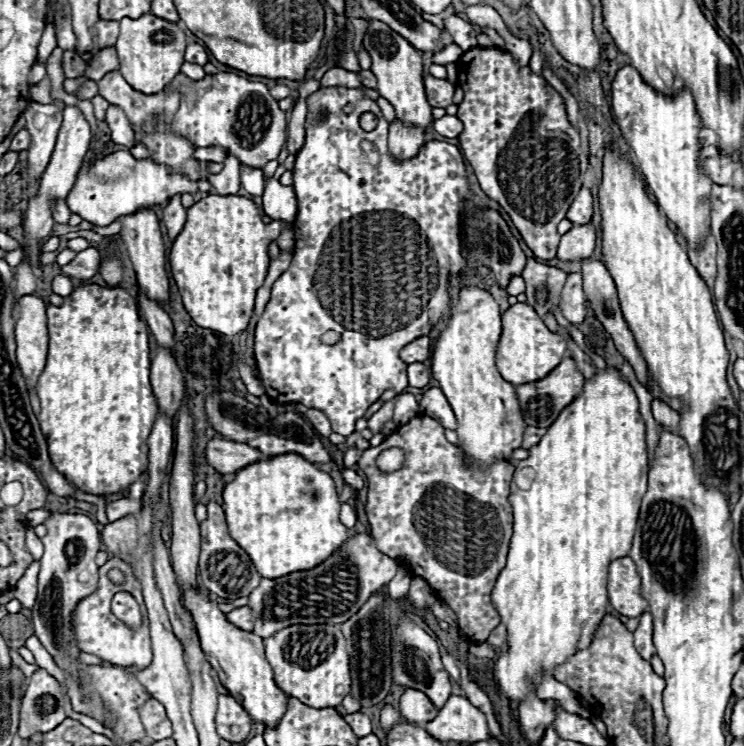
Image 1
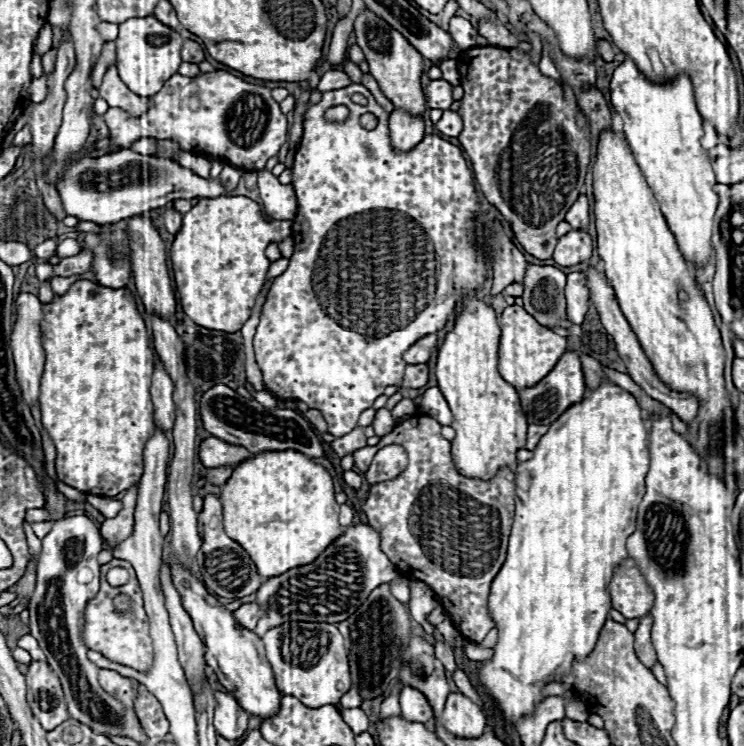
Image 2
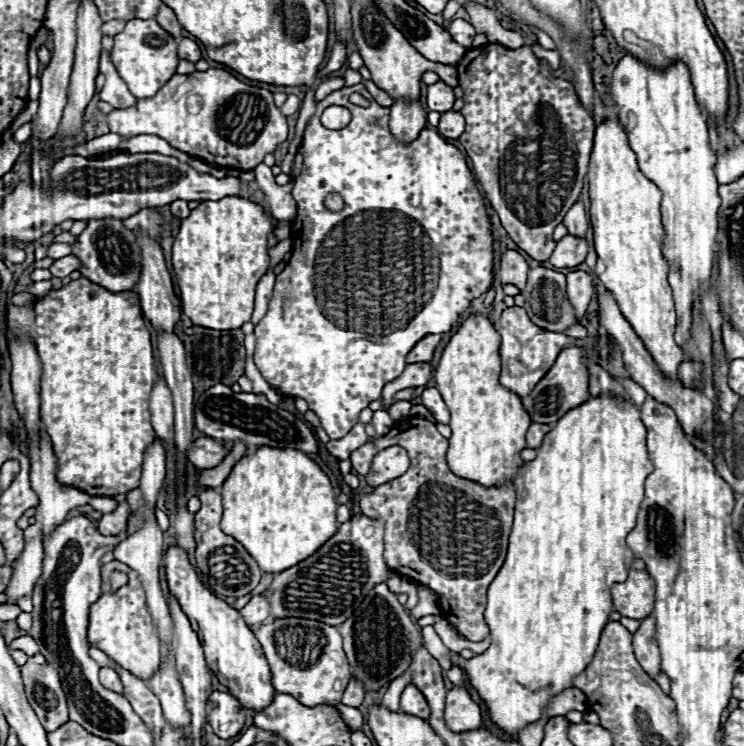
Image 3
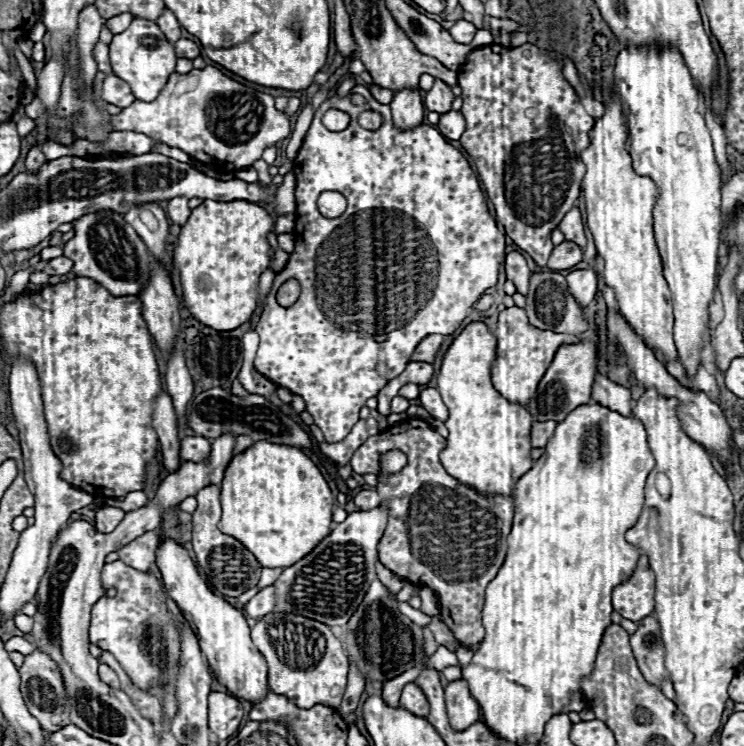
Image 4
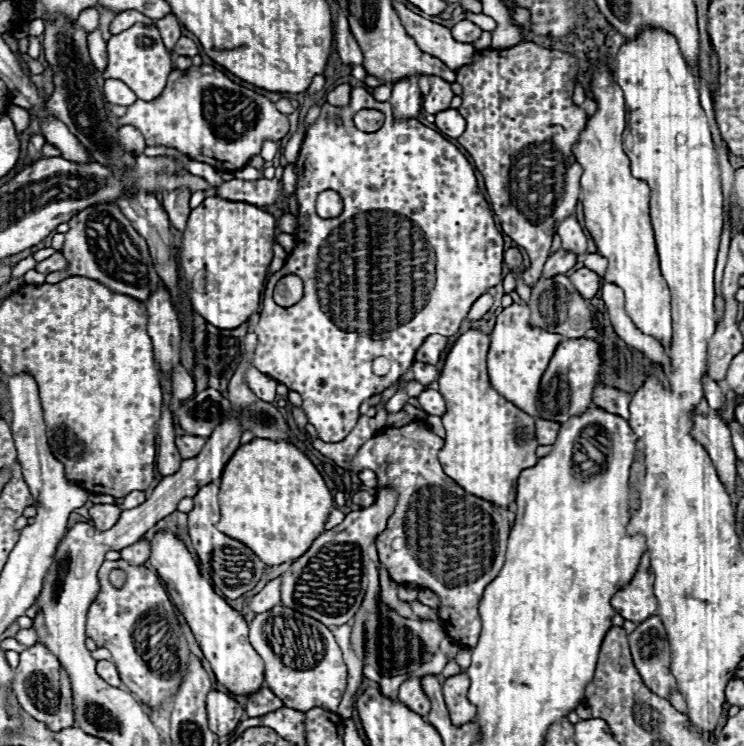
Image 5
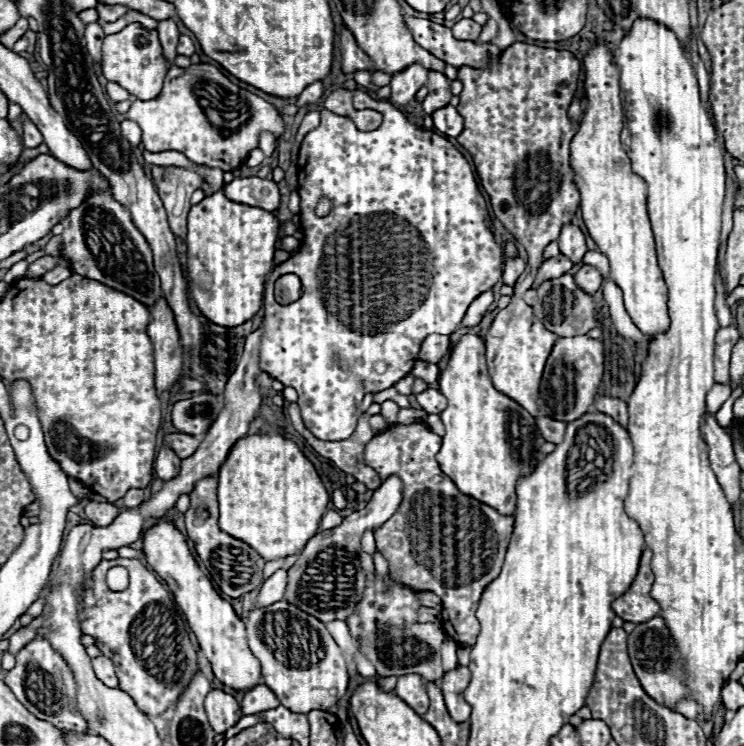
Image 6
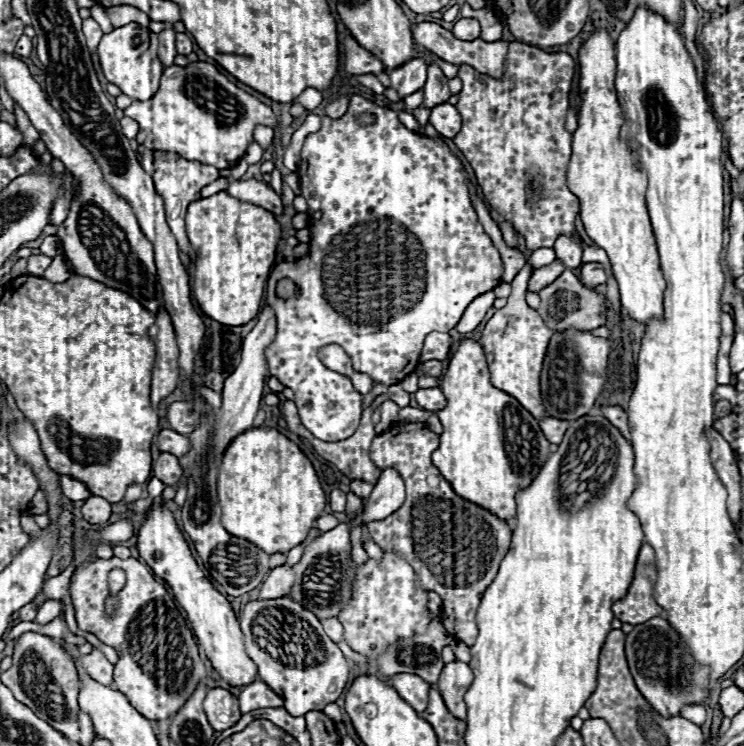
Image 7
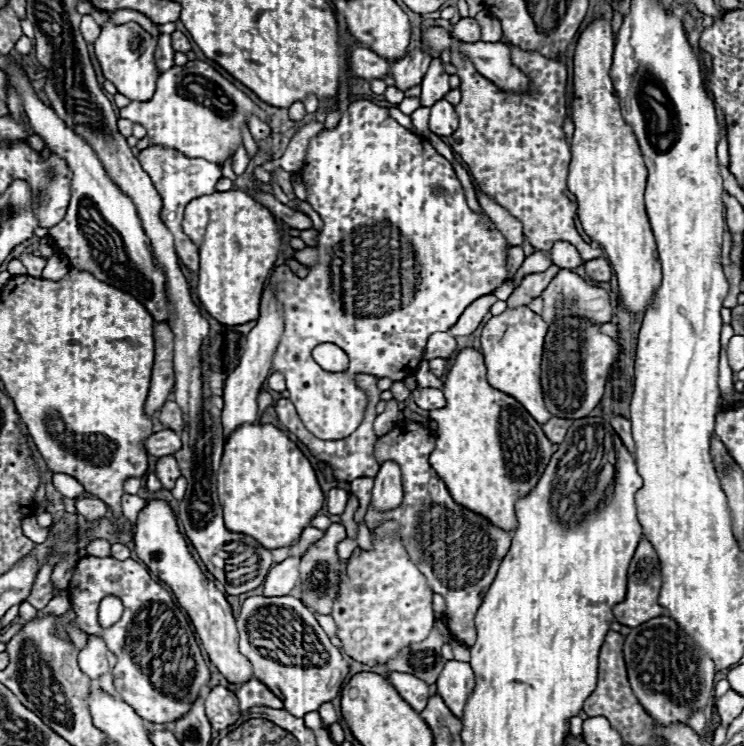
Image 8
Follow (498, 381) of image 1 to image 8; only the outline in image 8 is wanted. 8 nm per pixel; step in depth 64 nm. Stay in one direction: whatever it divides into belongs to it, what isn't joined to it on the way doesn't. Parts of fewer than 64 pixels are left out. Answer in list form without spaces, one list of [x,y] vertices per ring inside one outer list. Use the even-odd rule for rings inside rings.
[[[462,348],[456,354],[456,360],[446,374],[442,390],[446,396],[446,406],[442,410],[430,412],[430,418],[438,422],[436,448],[430,454],[430,466],[446,482],[452,498],[458,504],[476,514],[482,514],[498,528],[504,528],[508,532],[516,530],[514,504],[536,486],[552,456],[552,442],[544,436],[540,424],[532,416],[528,416],[528,412],[524,412],[524,408],[516,400],[512,400],[512,396],[488,384],[484,356],[476,348]]]

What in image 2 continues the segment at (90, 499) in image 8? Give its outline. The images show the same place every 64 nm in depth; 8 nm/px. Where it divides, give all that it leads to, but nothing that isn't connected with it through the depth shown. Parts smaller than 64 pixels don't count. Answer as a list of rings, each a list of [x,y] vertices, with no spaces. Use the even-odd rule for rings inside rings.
[[[138,484],[126,490],[126,496],[122,498],[124,508],[116,518],[106,518],[100,526],[100,532],[104,540],[108,540],[110,546],[120,544],[120,540],[126,540],[134,532],[134,506],[136,506],[136,496],[138,496]]]

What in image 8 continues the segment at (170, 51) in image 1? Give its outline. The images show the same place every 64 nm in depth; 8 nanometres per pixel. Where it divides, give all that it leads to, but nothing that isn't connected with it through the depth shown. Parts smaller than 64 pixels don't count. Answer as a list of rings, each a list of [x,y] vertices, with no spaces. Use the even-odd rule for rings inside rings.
[[[108,20],[108,24],[102,28],[102,34],[98,36],[93,47],[106,80],[110,80],[118,88],[120,94],[138,102],[146,102],[152,98],[156,90],[156,80],[160,76],[156,68],[156,60],[154,60],[154,50],[156,50],[154,36],[150,36],[136,22],[114,26],[112,20]]]

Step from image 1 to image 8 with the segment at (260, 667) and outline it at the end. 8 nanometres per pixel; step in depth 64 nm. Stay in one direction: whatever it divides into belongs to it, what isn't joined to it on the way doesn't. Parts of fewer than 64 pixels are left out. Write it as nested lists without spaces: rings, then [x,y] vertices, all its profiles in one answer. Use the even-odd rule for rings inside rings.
[[[148,500],[148,506],[138,514],[134,544],[138,558],[150,568],[154,578],[170,586],[178,604],[186,610],[200,644],[204,646],[210,662],[220,670],[220,674],[232,684],[244,684],[252,678],[252,664],[238,650],[238,630],[232,616],[232,608],[226,602],[226,596],[202,574],[200,566],[192,558],[184,536],[178,530],[178,522],[170,506],[162,500]]]

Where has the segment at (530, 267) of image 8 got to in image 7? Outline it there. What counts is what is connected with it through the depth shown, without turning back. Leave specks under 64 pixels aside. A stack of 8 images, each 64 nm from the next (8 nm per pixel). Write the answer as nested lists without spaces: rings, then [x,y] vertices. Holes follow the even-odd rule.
[[[540,248],[540,250],[536,250],[536,252],[528,258],[528,262],[530,262],[534,268],[542,268],[542,266],[554,262],[554,260],[556,260],[554,248]]]

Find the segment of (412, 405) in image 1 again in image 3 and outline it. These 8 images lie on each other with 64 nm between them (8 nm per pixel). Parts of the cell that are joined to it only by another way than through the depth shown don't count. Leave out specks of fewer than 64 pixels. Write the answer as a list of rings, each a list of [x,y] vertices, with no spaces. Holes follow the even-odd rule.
[[[400,400],[400,402],[392,404],[388,412],[390,412],[390,416],[392,416],[394,420],[402,420],[402,418],[406,418],[406,416],[410,414],[410,408],[412,408],[412,404],[410,404],[408,400]]]

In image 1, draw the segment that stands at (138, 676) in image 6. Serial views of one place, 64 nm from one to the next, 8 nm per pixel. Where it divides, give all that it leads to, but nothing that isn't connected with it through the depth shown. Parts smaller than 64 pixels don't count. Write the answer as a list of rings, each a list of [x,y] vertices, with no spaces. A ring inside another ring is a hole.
[[[118,558],[108,560],[104,566],[100,566],[100,578],[98,578],[98,590],[92,592],[92,596],[86,596],[84,600],[80,600],[80,604],[76,604],[76,612],[74,612],[74,620],[72,620],[72,630],[76,636],[76,646],[80,648],[80,652],[86,654],[94,654],[100,660],[106,660],[114,666],[140,666],[146,668],[152,662],[152,648],[150,648],[150,638],[148,638],[148,618],[146,618],[146,608],[142,602],[142,588],[138,584],[138,580],[132,574],[132,568],[124,562],[120,562]],[[112,568],[118,568],[124,572],[124,582],[114,584],[108,576],[108,572]],[[116,592],[130,592],[140,608],[142,608],[142,616],[144,616],[144,624],[138,632],[134,632],[132,628],[128,628],[124,622],[120,622],[112,612],[110,612],[110,600]]]

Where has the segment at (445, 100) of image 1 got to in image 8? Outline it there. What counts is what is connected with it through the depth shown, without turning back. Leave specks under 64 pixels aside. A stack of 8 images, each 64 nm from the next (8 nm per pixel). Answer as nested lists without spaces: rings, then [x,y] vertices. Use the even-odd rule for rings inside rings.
[[[434,58],[430,62],[430,68],[428,68],[424,80],[422,80],[422,96],[420,96],[420,102],[422,102],[422,106],[428,106],[430,108],[438,100],[442,100],[448,92],[450,92],[448,74],[444,72],[442,60],[440,58]]]

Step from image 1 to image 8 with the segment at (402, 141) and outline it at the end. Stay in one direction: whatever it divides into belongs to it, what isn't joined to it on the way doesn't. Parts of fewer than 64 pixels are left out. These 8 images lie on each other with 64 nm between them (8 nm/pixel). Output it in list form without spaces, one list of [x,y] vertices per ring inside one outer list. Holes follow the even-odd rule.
[[[416,48],[416,50],[408,52],[404,58],[392,62],[390,76],[394,78],[394,86],[400,88],[402,92],[406,92],[414,86],[420,86],[430,60],[432,60],[432,56],[428,52]]]

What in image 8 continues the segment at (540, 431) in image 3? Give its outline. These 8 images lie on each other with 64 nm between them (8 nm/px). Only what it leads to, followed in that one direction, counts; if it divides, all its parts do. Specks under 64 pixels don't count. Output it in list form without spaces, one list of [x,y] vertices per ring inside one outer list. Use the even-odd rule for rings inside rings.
[[[552,418],[552,420],[548,420],[548,424],[544,424],[542,426],[542,430],[544,430],[544,434],[548,436],[548,440],[552,442],[552,444],[560,444],[562,440],[564,440],[564,436],[566,436],[566,430],[572,426],[572,422],[570,420],[562,420],[562,418]]]

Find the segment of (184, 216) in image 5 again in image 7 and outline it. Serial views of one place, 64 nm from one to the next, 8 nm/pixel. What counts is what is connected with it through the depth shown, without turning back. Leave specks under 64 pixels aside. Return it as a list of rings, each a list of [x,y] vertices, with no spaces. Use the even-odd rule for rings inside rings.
[[[146,150],[144,156],[142,156],[142,166],[144,166],[144,170],[154,178],[156,190],[158,190],[158,194],[164,198],[166,220],[168,220],[168,226],[170,226],[172,234],[174,234],[176,240],[178,240],[178,248],[180,248],[182,252],[186,252],[186,254],[194,260],[194,250],[192,250],[192,246],[190,246],[190,242],[188,242],[188,238],[186,238],[186,226],[184,226],[186,208],[188,208],[188,204],[194,200],[194,196],[196,196],[204,186],[208,186],[210,182],[214,182],[214,180],[220,178],[220,176],[218,176],[218,168],[208,166],[208,164],[202,164],[202,162],[184,160],[184,158],[180,158],[180,160],[176,160],[176,162],[172,162],[172,160],[164,162],[164,160],[160,158],[160,154],[162,154],[160,150],[156,150],[156,152]]]

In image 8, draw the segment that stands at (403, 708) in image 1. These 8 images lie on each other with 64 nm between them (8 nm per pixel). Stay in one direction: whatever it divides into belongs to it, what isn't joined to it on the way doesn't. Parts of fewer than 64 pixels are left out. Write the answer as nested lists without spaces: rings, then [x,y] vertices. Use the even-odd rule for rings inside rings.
[[[390,672],[388,674],[388,680],[398,690],[398,694],[416,712],[422,712],[426,708],[426,702],[430,698],[430,692],[428,692],[428,684],[424,680],[412,676],[412,674],[406,674],[406,672]]]

